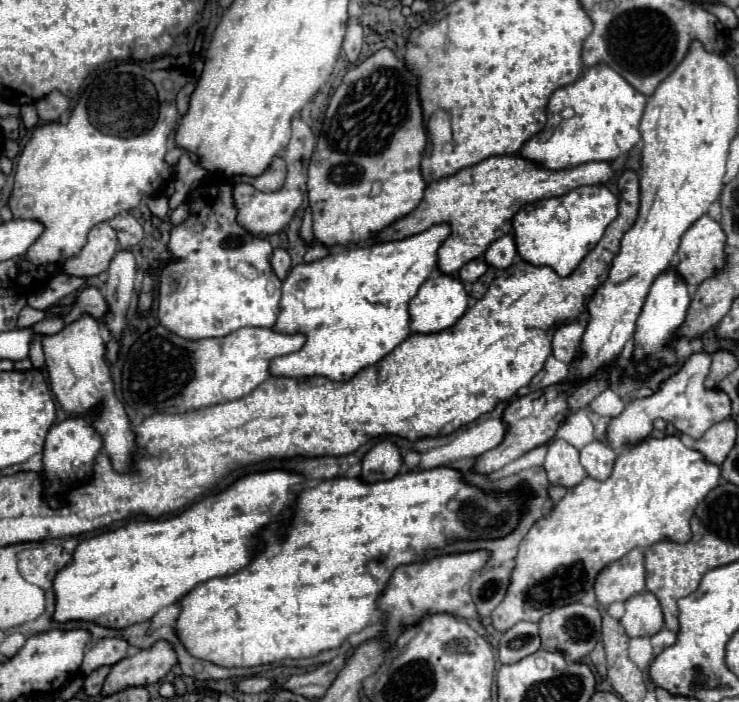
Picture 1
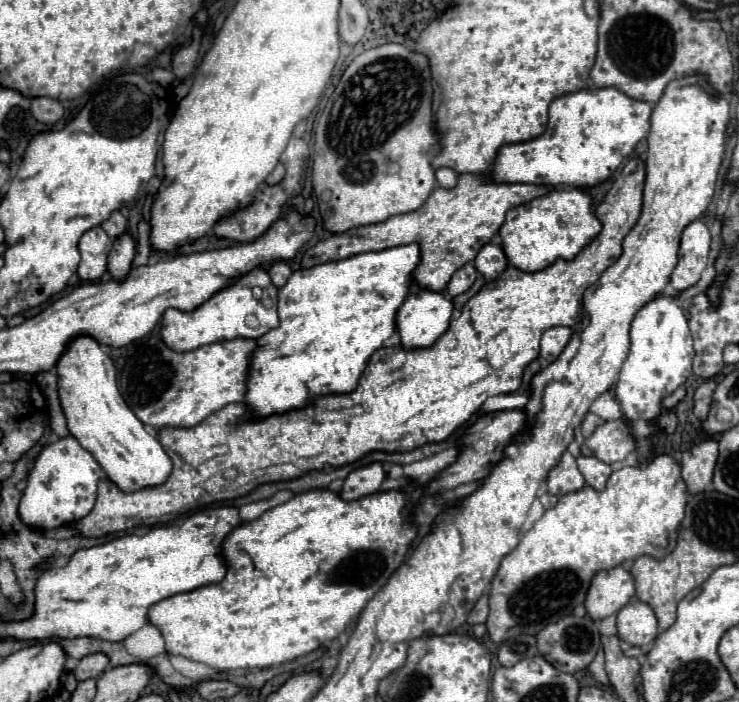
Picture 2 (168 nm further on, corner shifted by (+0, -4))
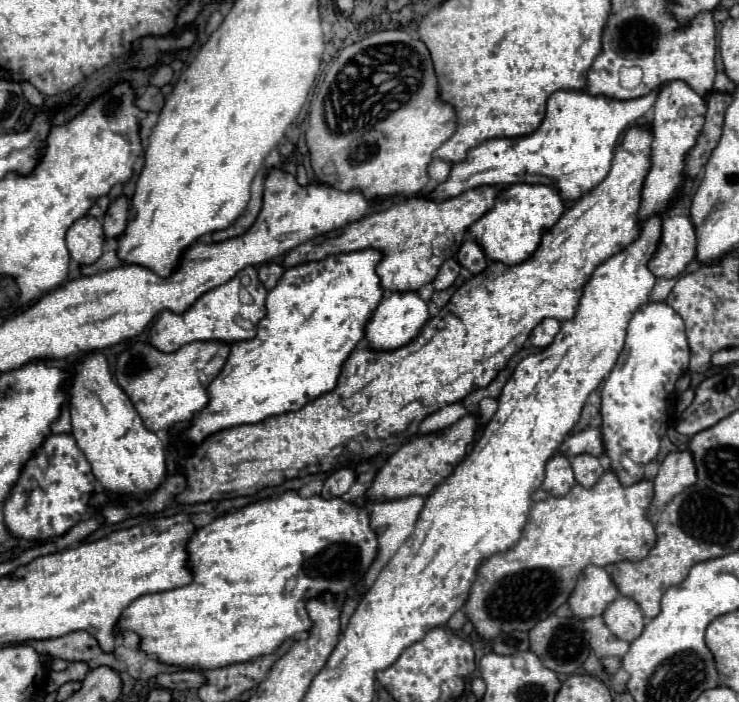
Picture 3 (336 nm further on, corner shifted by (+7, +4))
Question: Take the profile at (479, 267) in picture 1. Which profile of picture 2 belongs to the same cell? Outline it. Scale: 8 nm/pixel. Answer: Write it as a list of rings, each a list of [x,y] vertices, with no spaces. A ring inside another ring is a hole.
[[[472,263],[460,267],[460,269],[452,275],[452,279],[450,279],[450,283],[448,283],[448,293],[450,293],[452,297],[456,297],[456,295],[468,291],[468,289],[472,287],[474,279],[476,279],[476,267],[474,267]]]

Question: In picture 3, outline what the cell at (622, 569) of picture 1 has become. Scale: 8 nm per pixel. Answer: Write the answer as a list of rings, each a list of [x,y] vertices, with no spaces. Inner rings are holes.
[[[589,565],[577,579],[573,593],[569,595],[569,607],[573,617],[587,619],[601,615],[607,605],[619,595],[609,573],[603,567]]]

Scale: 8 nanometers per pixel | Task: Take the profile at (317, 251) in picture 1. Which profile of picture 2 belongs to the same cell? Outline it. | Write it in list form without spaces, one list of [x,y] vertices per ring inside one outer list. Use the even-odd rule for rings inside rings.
[[[464,173],[458,175],[458,183],[452,189],[436,187],[432,195],[426,199],[426,203],[404,215],[394,215],[384,223],[368,225],[350,229],[340,235],[330,235],[324,241],[318,241],[314,247],[310,247],[302,257],[302,267],[312,267],[328,261],[346,259],[356,253],[366,251],[382,251],[398,245],[408,243],[420,243],[422,249],[422,261],[414,271],[414,279],[424,287],[432,291],[444,291],[450,283],[452,275],[466,263],[474,261],[478,251],[492,241],[494,235],[498,235],[500,227],[504,225],[506,213],[522,203],[530,203],[532,199],[538,199],[542,195],[548,195],[552,187],[542,185],[524,185],[524,183],[496,183],[488,173],[472,175]]]

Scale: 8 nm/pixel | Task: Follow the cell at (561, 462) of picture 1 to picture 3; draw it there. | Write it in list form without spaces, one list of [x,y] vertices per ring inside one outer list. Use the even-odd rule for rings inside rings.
[[[555,455],[553,459],[549,459],[547,467],[545,467],[543,489],[547,493],[551,493],[553,497],[563,497],[569,493],[569,489],[573,485],[575,485],[575,477],[573,477],[573,471],[571,471],[567,457]]]

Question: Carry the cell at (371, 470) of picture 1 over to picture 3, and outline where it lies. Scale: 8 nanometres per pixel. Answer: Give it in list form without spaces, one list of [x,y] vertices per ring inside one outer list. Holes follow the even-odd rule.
[[[337,469],[333,471],[323,485],[321,497],[331,499],[331,497],[341,497],[343,493],[349,491],[349,487],[355,483],[355,471],[353,469]]]

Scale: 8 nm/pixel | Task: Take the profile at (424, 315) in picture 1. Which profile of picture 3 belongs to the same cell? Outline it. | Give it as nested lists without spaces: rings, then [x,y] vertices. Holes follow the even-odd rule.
[[[413,291],[407,293],[385,293],[377,309],[373,311],[371,319],[367,321],[365,327],[365,339],[369,341],[369,347],[375,351],[391,351],[399,349],[401,345],[407,345],[417,337],[421,327],[427,323],[429,313],[427,313],[427,303]]]

